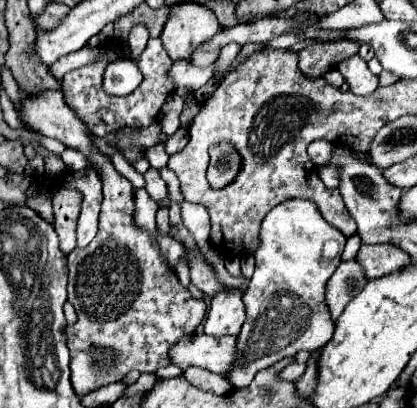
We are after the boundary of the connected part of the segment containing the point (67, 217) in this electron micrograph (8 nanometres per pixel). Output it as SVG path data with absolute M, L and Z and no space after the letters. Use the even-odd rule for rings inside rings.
M74 189L54 191L54 229L60 239L60 251L68 255L76 247L76 215L80 213L80 193Z

